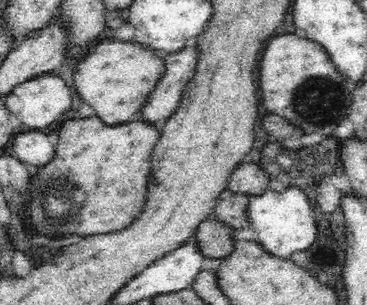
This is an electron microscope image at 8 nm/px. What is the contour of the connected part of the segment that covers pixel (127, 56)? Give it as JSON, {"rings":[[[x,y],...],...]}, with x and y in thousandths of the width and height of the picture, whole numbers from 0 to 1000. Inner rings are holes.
{"rings":[[[316,128],[278,134],[245,151],[234,187],[202,226],[202,279],[210,305],[240,338],[256,377],[289,410],[327,410],[360,397],[381,364],[398,311],[441,246],[447,203],[376,141],[332,138]]]}

